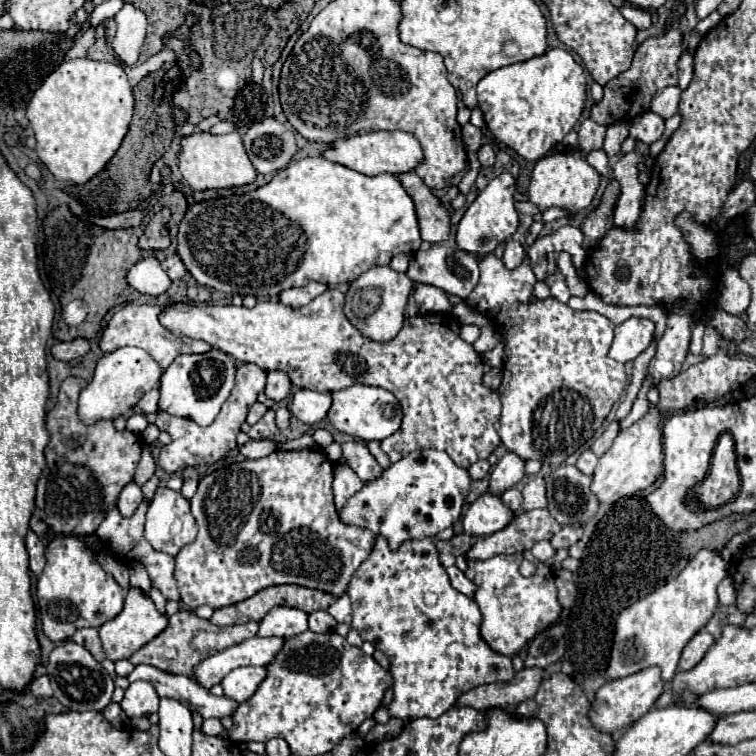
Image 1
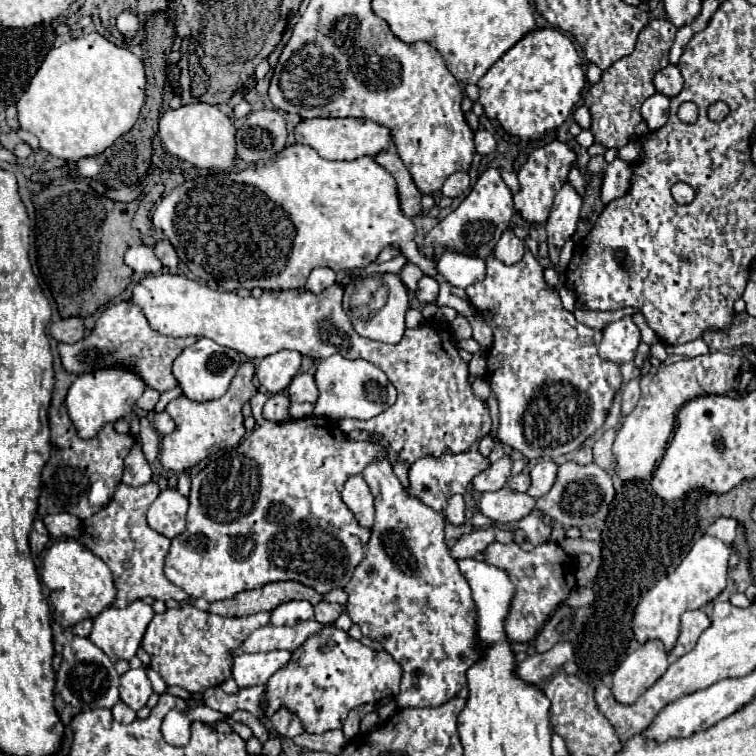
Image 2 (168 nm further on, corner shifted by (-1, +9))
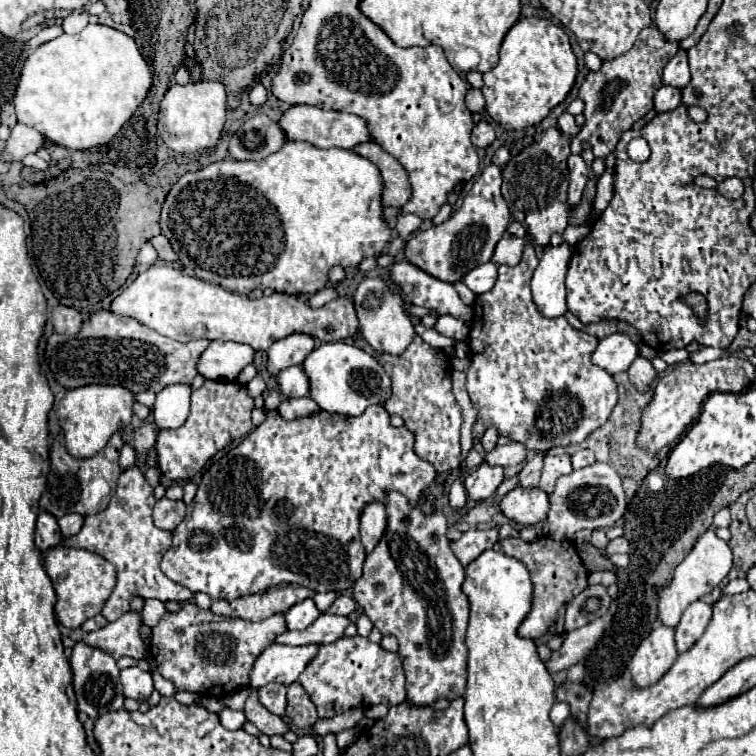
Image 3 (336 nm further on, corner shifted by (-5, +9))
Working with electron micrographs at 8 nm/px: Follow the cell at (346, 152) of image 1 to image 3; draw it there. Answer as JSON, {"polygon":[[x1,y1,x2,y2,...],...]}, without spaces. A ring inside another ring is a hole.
{"polygon":[[291,106,279,126,283,128,287,140,301,140,301,142,309,142,317,148,345,148,345,150,351,150,355,148,357,144,363,144,363,142,369,142,373,140,371,138,371,130,367,126,367,122,361,118,361,116,355,116,355,114,345,114,345,112,333,112,333,110,323,110,323,108,317,108,317,106]]}

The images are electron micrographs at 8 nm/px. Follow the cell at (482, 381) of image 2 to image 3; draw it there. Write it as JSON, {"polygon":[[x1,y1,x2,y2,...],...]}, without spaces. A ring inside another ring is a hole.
{"polygon":[[491,426,491,428,485,430,485,434,483,434,483,438,481,438,481,444,483,444,483,448,489,452,489,450,493,450,493,448,497,446,497,440,499,440,499,432]]}

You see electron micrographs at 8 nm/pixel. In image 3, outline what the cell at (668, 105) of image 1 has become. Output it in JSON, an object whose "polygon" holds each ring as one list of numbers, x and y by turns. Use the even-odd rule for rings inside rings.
{"polygon":[[679,50,663,70,663,84,681,90,689,86,689,82,691,82,691,74,689,74,689,64,687,64,687,52]]}

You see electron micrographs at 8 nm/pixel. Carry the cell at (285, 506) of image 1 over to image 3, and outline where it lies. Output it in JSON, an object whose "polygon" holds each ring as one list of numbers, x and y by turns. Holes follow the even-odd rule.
{"polygon":[[383,406,379,408,369,408,367,412,363,412,363,416,351,418,351,416,339,416,339,414,329,414,329,412,317,412,313,416,303,416,297,420,285,420,281,418,275,410,267,410,265,412,265,422,261,426,257,426,237,448,229,450,219,462,211,464,209,470,203,474,201,482,199,482,199,490,197,496,193,500,193,504,189,506,187,518,183,520,183,524,179,524,179,528,173,532,173,544,169,546,169,550,163,554,163,562,161,562,161,570,167,578,171,578,173,582,189,588,191,592,205,592,211,596,211,600,235,600,239,596,245,594,257,594,267,590,269,586,287,582,287,584,299,584,305,588,311,588,313,592,345,592,353,586,355,580,359,580,361,576,361,568,365,562,365,550,359,538,359,516,361,510,367,502,371,500,383,500,385,490,397,490,403,492,405,496,411,498,411,504,417,504,419,494,433,482,435,478,435,468,431,468,431,464,427,464,425,460,419,460,419,456,415,456,415,452,411,452,411,432,407,432,407,428,393,428,389,424,389,416,385,412]]}

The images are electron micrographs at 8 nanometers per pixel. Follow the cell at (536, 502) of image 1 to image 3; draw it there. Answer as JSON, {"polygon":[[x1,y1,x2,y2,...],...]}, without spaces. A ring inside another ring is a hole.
{"polygon":[[547,454,545,456,545,466,543,466,543,474,541,474,541,482,539,482,539,488,547,494,553,492,555,488,555,482,559,476,563,474,569,474,573,468,571,468,571,458,569,454]]}

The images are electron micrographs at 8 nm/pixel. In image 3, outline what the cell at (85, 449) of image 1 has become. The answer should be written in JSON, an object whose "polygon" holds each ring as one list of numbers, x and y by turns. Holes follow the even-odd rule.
{"polygon":[[63,432,57,434,57,438,53,440,51,444,51,468,49,468,49,474,47,474,47,490,45,494,41,496,41,502,39,506,53,514,55,518,61,518,65,514,71,514,71,512,77,512,77,514,89,514,89,510,85,508,85,496,89,494,89,480,91,478,105,478,109,484,117,484,117,478,121,474,121,466,119,466,119,452,121,452,121,446,123,446,123,438,119,434,113,434,107,442,107,446,97,452,95,456,91,458,75,458,67,452,65,448,65,436]]}

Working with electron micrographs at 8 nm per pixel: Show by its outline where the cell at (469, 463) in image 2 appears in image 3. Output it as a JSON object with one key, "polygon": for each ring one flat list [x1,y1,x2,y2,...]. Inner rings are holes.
{"polygon":[[513,442,511,446,495,446,491,452,485,454,483,464,489,466,517,466,519,462,523,462,527,458,527,450,523,448,523,444]]}

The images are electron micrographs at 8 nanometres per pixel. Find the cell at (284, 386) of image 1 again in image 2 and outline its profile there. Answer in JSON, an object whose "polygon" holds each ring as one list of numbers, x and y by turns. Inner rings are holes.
{"polygon":[[279,350,267,358,263,358,257,366,257,376,261,386,269,394,283,392,293,376,299,372,303,356,295,350]]}

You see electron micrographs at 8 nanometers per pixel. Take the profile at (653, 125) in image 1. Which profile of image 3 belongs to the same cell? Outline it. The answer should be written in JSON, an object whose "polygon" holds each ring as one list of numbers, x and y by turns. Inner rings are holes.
{"polygon":[[661,86,661,88,655,92,653,104,655,104,655,112,657,112,657,114,675,110,675,108,681,104,681,90,679,90,679,88,671,88,671,86]]}

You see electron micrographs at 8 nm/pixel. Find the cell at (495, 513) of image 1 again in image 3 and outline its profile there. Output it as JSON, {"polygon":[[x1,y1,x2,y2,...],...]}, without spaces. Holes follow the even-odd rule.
{"polygon":[[517,486,501,498,499,510,513,522,533,526,547,518,549,496,539,488]]}

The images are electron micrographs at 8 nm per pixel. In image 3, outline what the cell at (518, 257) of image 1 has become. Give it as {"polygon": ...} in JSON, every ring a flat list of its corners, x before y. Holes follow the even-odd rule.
{"polygon":[[505,232,503,238,499,240,497,248,495,248,493,262,495,262,495,264,517,266,519,260,521,260,521,254,523,254,523,246,525,246,525,240,523,240,523,238,517,238,517,236]]}

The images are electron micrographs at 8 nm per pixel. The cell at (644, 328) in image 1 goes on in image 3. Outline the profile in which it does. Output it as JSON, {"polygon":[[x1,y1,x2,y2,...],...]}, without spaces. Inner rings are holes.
{"polygon":[[615,332,599,342,591,362,607,370,609,374,617,374,627,370,635,358,637,358,637,344,627,334]]}

